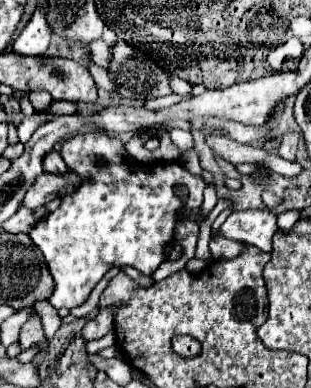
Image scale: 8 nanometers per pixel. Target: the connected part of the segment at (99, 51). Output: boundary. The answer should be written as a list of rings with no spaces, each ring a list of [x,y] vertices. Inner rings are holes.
[[[98,38],[90,42],[90,54],[92,54],[92,62],[108,72],[110,62],[112,62],[112,46],[106,44],[102,38]]]

